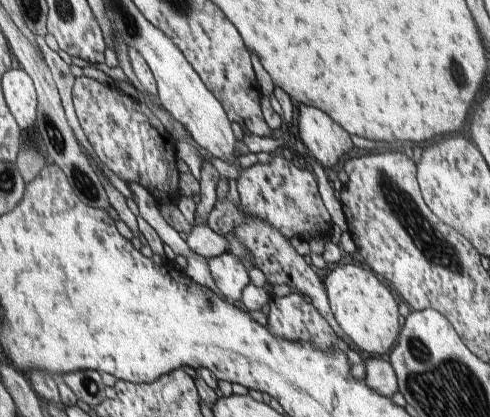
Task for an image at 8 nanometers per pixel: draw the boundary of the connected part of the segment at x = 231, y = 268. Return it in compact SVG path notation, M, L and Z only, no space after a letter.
M228 252L208 260L219 291L222 292L226 300L232 303L238 302L242 298L246 286L251 283L245 263L236 255Z

